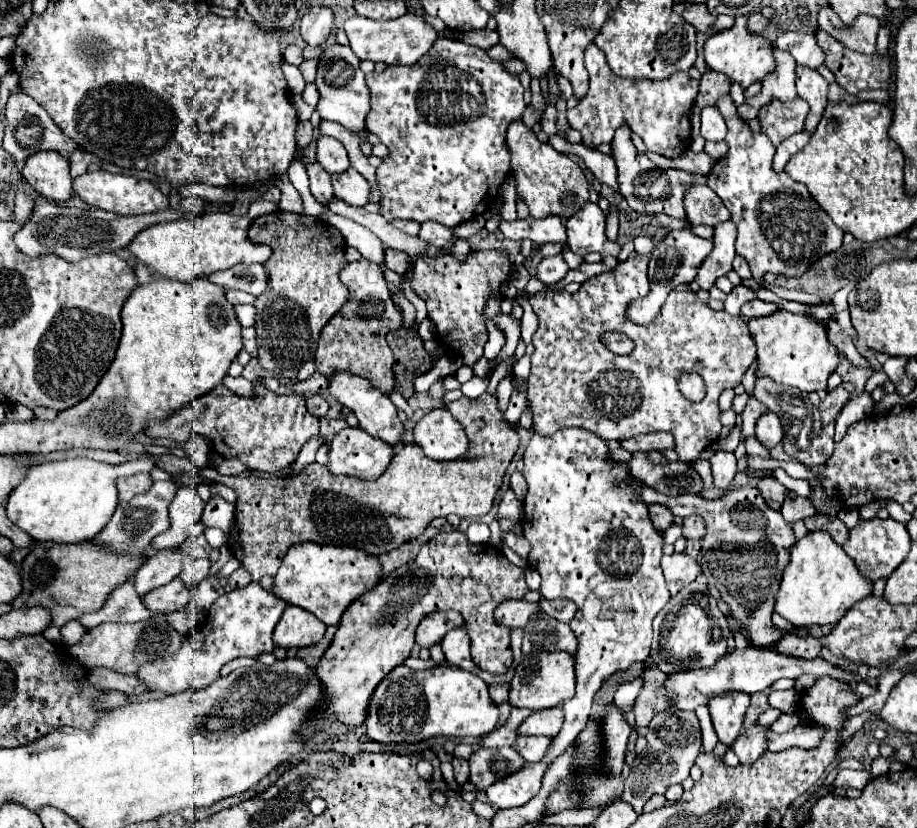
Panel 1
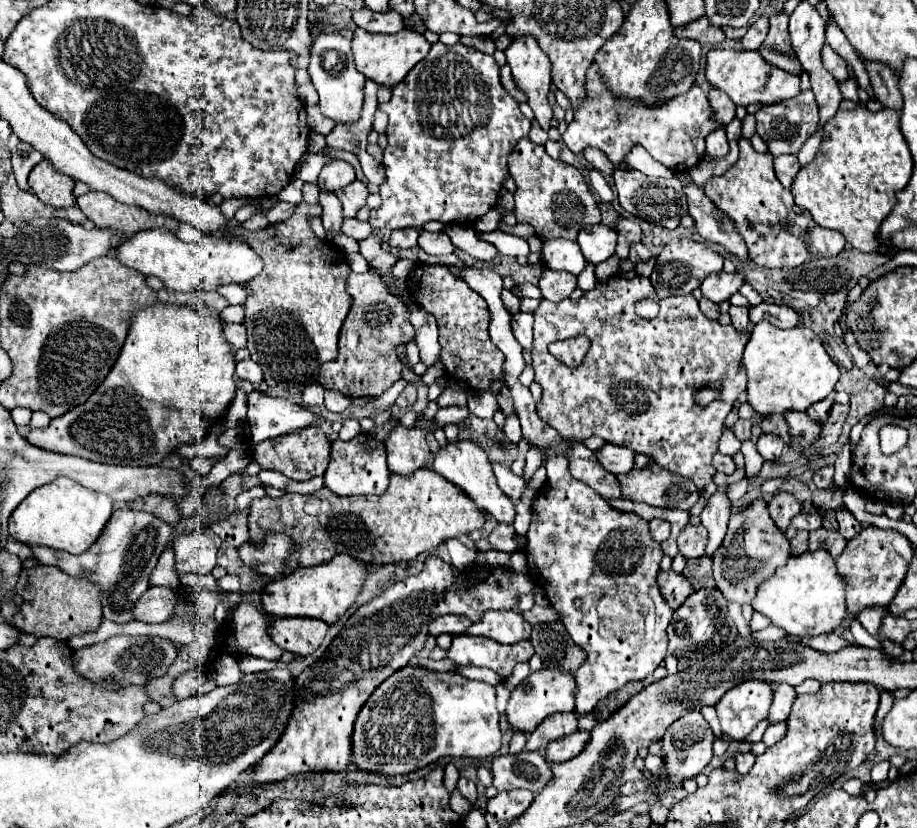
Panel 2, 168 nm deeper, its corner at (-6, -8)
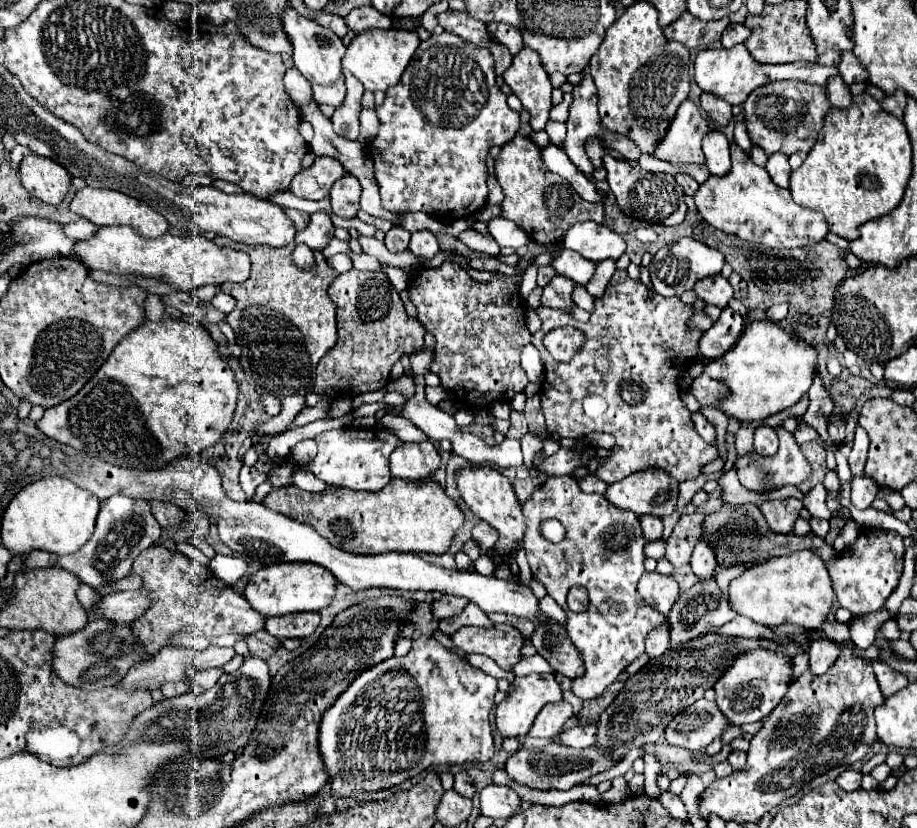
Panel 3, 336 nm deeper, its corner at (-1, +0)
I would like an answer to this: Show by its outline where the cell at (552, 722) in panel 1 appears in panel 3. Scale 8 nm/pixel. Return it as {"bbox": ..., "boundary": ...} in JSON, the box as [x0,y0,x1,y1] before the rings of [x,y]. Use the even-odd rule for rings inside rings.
{"bbox":[529,701,573,739],"boundary":[[[559,701],[559,705],[547,705],[547,709],[543,709],[539,717],[535,717],[535,725],[531,727],[529,737],[555,739],[571,715],[573,715],[573,709],[567,701]]]}

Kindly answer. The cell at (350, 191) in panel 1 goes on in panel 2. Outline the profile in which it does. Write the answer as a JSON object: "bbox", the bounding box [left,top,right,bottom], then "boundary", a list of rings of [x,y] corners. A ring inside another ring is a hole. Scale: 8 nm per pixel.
{"bbox":[336,181,368,217],"boundary":[[[354,181],[342,189],[336,191],[336,197],[340,199],[342,207],[344,207],[344,217],[356,217],[356,213],[366,205],[366,197],[368,197],[368,189],[362,181]]]}

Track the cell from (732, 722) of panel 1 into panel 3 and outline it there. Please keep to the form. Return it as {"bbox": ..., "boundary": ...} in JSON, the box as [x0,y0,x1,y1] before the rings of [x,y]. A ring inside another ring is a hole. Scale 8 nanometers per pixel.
{"bbox":[713,649,791,725],"boundary":[[[763,649],[745,653],[715,683],[713,689],[717,693],[717,707],[727,717],[727,721],[733,725],[761,721],[763,717],[767,717],[771,713],[771,709],[775,709],[779,705],[779,701],[787,693],[789,677],[791,677],[791,661],[783,661],[783,657],[779,657],[779,653],[767,653]]]}

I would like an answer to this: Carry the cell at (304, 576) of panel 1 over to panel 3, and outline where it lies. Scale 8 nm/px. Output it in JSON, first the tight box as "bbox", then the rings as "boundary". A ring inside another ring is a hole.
{"bbox":[245,562,335,617],"boundary":[[[309,562],[273,563],[251,575],[245,589],[245,599],[255,611],[271,617],[301,611],[321,611],[329,607],[331,599],[335,597],[335,589],[335,577],[331,577],[331,573],[327,573],[327,569],[323,569],[321,565]]]}

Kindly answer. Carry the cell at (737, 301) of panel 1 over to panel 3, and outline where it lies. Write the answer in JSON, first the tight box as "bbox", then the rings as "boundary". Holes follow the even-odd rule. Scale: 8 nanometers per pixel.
{"bbox":[701,305,745,361],"boundary":[[[727,305],[721,311],[721,317],[717,319],[717,323],[703,335],[703,341],[701,341],[703,357],[713,361],[713,359],[725,355],[739,339],[743,327],[745,327],[743,317]]]}

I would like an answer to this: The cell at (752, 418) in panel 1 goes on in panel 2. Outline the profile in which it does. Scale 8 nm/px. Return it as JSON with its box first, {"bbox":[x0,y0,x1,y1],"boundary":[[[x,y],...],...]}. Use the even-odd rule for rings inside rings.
{"bbox":[760,415,792,445],"boundary":[[[768,415],[760,421],[764,433],[774,433],[778,437],[782,437],[782,441],[788,445],[792,443],[792,439],[788,437],[788,423],[784,421],[784,415]]]}

